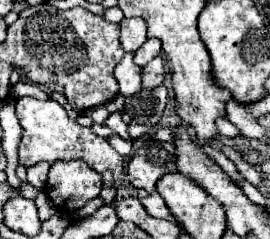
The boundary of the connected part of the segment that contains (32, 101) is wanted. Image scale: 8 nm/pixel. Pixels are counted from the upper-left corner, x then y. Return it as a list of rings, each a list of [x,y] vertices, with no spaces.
[[[18,98],[16,100],[16,116],[22,126],[22,140],[18,144],[18,164],[30,168],[42,160],[54,164],[56,160],[84,160],[90,168],[104,174],[110,170],[116,180],[116,188],[124,182],[124,158],[106,142],[106,138],[96,136],[90,128],[84,128],[68,118],[66,110],[54,100],[38,100],[38,98]]]

